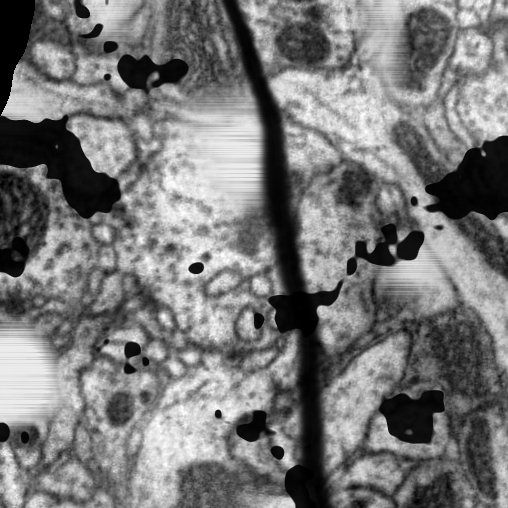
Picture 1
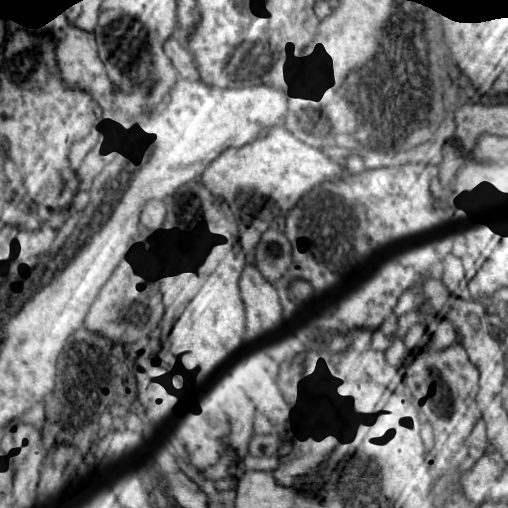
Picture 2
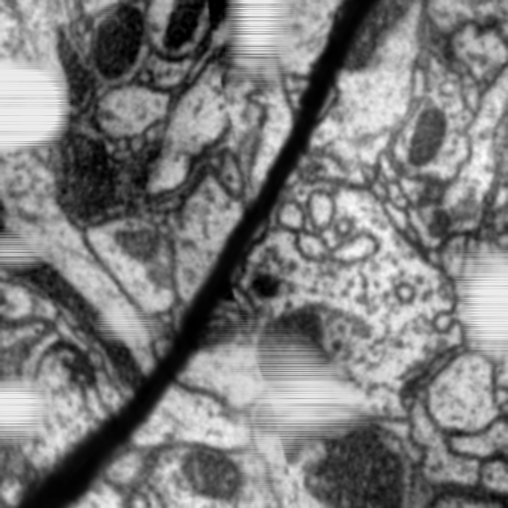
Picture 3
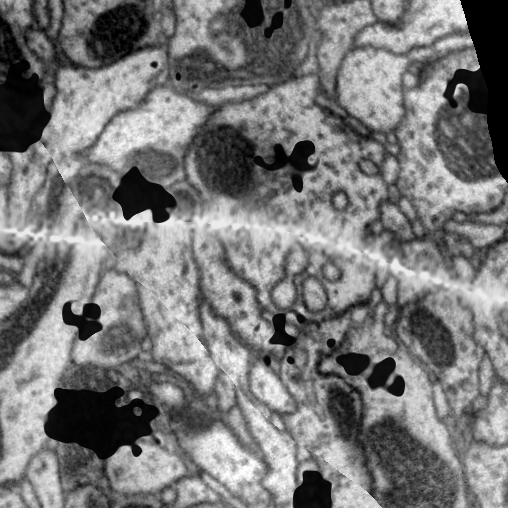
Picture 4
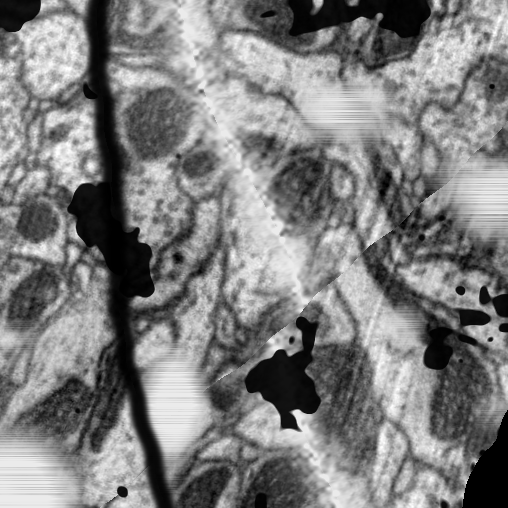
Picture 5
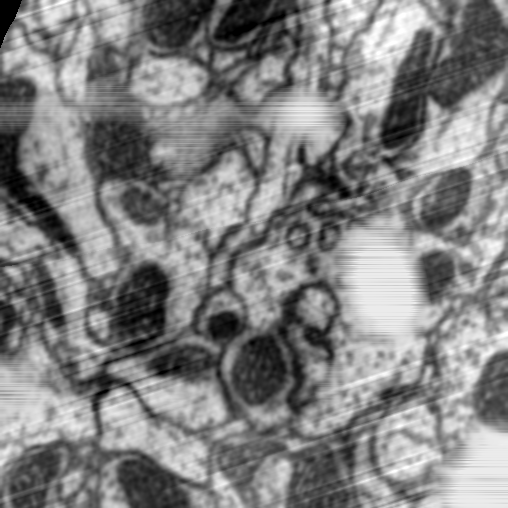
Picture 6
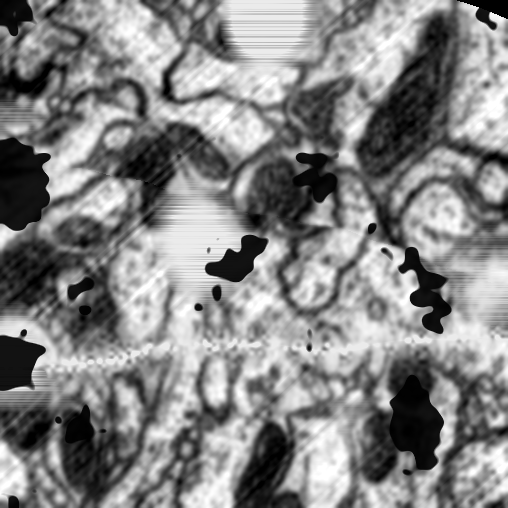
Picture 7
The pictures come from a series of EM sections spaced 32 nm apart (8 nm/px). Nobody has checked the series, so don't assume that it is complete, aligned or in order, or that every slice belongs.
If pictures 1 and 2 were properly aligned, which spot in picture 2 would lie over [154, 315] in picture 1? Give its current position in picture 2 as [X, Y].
[415, 300]

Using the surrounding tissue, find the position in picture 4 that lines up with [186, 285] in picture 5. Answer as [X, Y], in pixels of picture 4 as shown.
[234, 325]

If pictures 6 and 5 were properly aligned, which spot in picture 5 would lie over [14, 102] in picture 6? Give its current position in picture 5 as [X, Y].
[450, 417]

